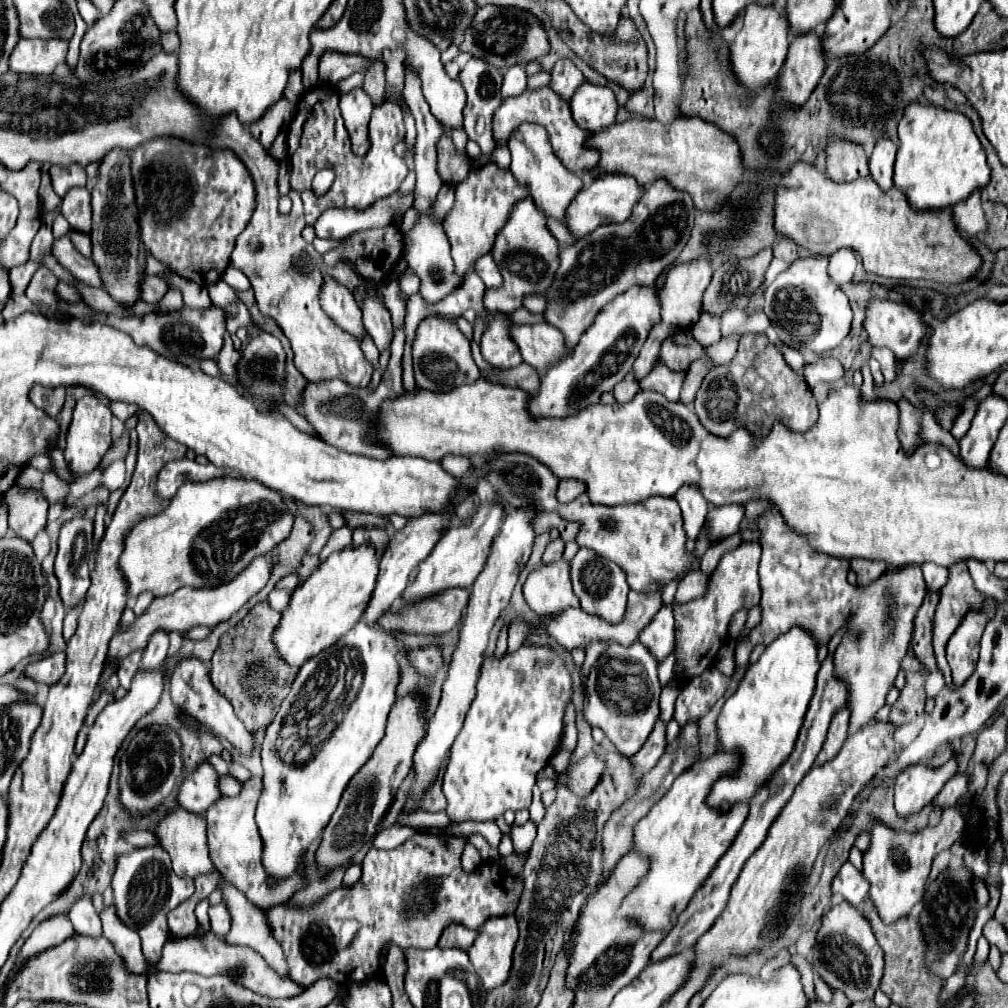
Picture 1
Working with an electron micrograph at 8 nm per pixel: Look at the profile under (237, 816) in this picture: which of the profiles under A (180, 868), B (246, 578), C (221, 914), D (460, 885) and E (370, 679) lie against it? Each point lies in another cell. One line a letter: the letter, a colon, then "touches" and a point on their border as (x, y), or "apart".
A: touches (207, 844)
B: apart
C: apart
D: touches (275, 905)
E: touches (263, 864)

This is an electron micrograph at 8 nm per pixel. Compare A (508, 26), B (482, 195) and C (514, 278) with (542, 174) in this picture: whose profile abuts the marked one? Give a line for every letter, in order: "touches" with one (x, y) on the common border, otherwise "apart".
A: apart
B: touches (519, 181)
C: touches (537, 206)

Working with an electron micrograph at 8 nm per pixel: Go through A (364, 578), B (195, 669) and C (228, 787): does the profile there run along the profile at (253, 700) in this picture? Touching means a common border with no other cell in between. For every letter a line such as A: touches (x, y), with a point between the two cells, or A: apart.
A: touches (276, 647)
B: touches (226, 698)
C: apart

